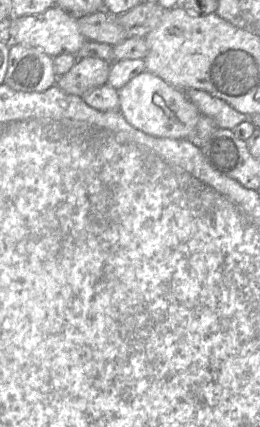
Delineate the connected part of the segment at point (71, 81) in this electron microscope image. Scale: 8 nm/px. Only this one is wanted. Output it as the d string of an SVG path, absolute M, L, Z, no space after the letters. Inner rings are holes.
M95 57L78 59L67 73L57 77L56 85L66 93L83 96L107 83L111 63Z

